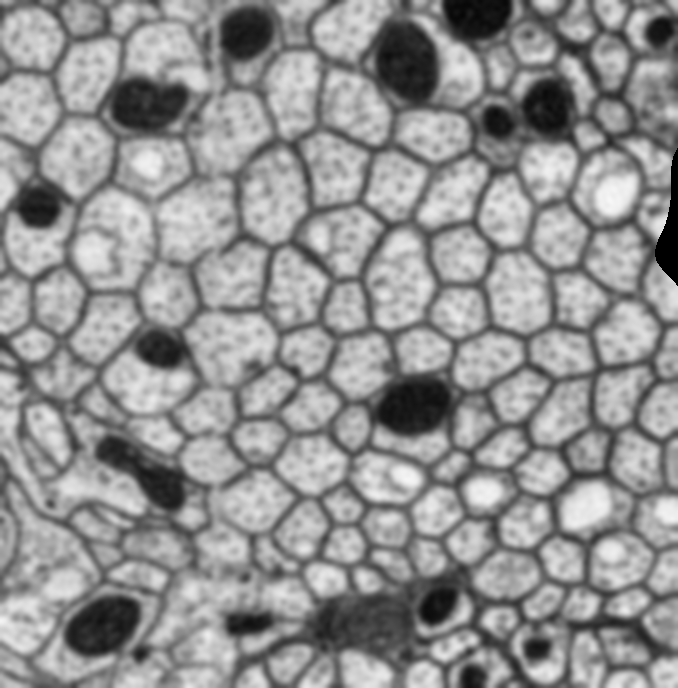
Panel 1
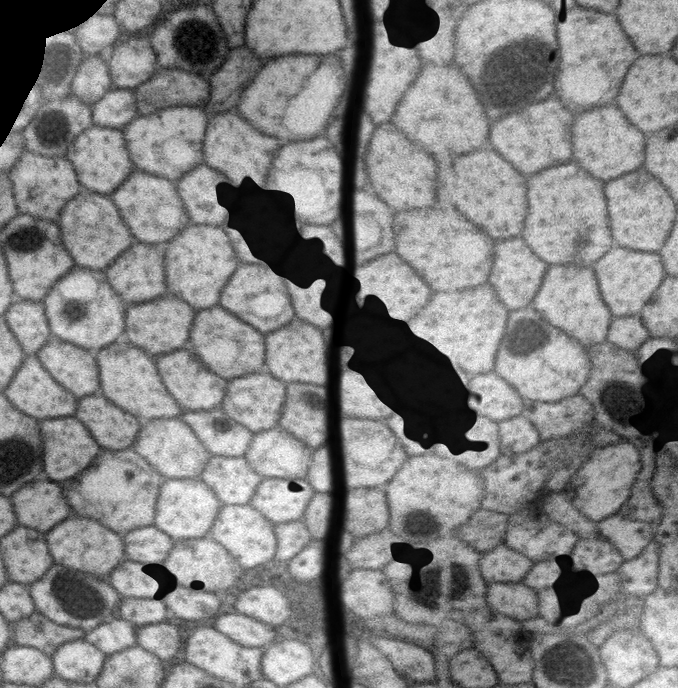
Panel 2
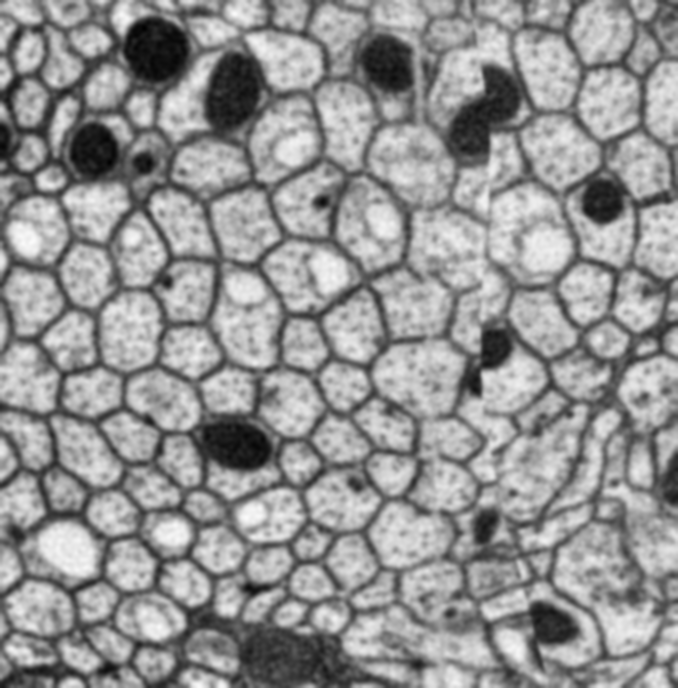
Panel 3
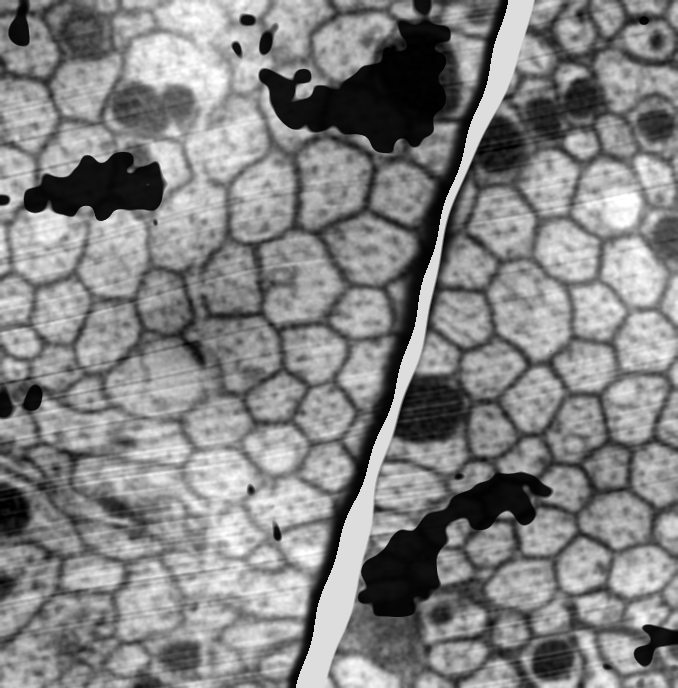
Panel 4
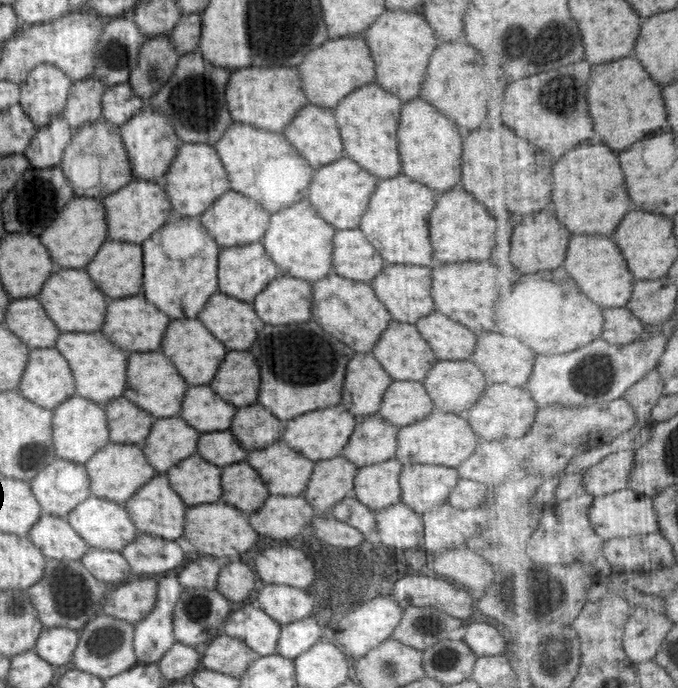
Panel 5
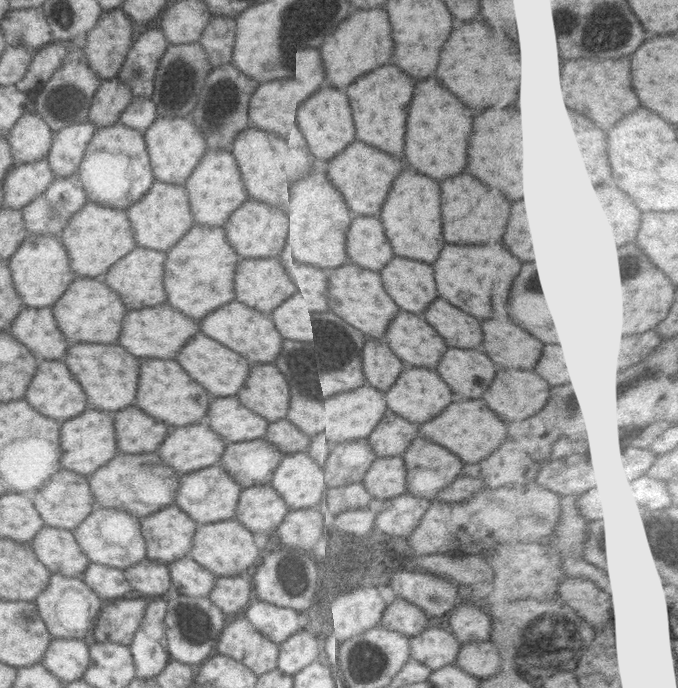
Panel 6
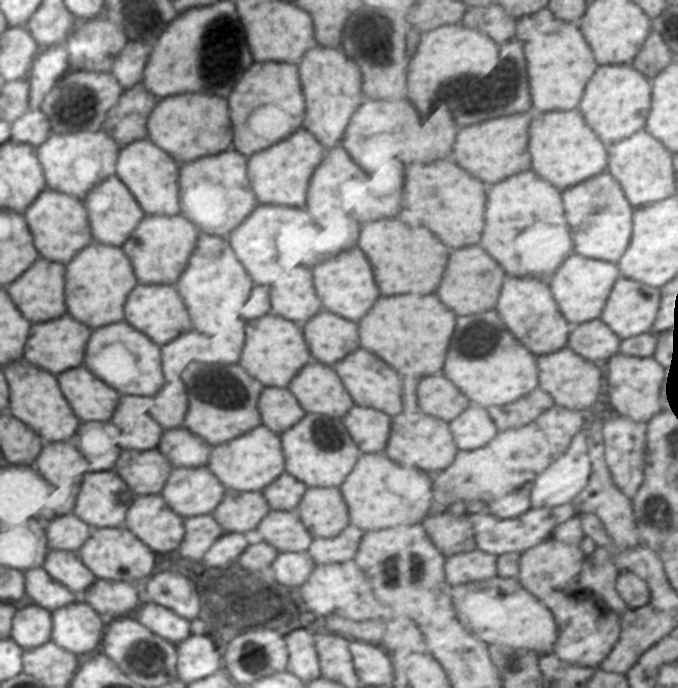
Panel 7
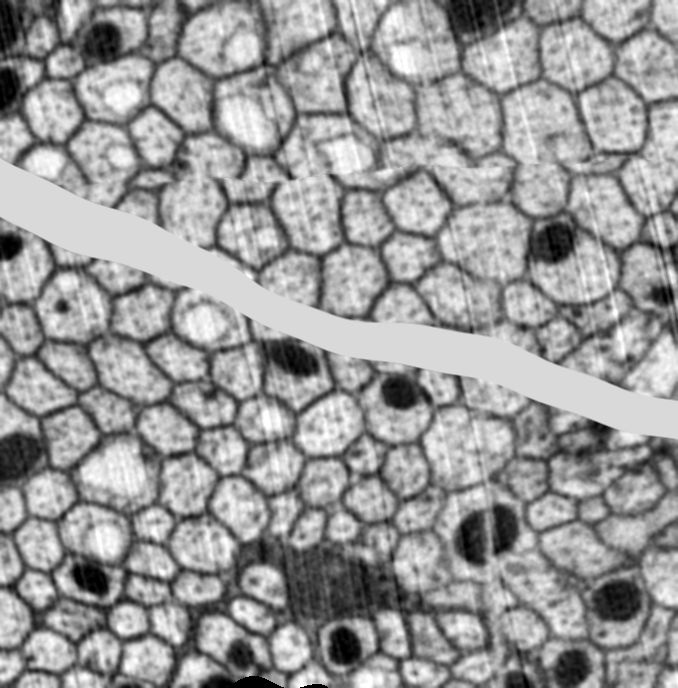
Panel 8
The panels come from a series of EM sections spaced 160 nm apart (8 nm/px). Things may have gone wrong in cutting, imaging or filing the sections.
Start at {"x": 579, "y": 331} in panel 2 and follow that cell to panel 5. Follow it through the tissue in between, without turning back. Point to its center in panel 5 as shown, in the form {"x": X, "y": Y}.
{"x": 597, "y": 263}

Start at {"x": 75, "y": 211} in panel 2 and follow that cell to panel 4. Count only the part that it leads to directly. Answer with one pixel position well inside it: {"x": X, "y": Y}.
{"x": 631, "y": 269}

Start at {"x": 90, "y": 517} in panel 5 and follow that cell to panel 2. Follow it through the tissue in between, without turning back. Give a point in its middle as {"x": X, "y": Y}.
{"x": 81, "y": 544}

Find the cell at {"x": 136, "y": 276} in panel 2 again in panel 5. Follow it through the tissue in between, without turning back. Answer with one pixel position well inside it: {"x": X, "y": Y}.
{"x": 116, "y": 269}

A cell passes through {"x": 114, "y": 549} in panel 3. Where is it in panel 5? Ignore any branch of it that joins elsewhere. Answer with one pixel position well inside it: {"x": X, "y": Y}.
{"x": 196, "y": 483}

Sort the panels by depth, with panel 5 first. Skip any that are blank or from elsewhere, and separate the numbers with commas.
5, 4, 6, 1, 3, 7, 8, 2

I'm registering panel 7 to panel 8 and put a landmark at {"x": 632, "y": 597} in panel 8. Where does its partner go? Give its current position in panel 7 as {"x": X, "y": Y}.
{"x": 536, "y": 660}

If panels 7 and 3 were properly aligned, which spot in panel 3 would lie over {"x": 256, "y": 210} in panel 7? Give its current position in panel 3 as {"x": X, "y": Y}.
{"x": 287, "y": 237}

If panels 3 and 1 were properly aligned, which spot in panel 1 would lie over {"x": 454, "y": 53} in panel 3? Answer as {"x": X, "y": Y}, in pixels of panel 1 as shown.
{"x": 178, "y": 20}

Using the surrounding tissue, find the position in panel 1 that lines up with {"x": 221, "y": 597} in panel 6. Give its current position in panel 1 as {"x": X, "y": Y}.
{"x": 510, "y": 626}

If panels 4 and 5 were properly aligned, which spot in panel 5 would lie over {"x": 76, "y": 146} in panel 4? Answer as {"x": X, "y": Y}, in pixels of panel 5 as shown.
{"x": 625, "y": 76}

